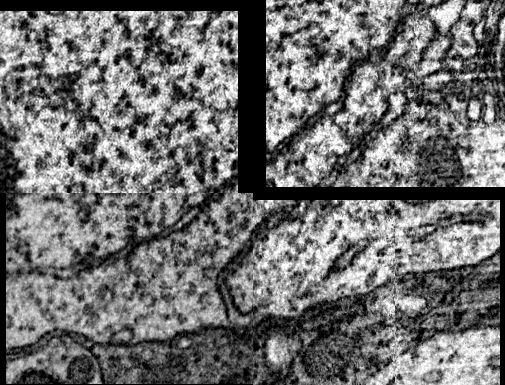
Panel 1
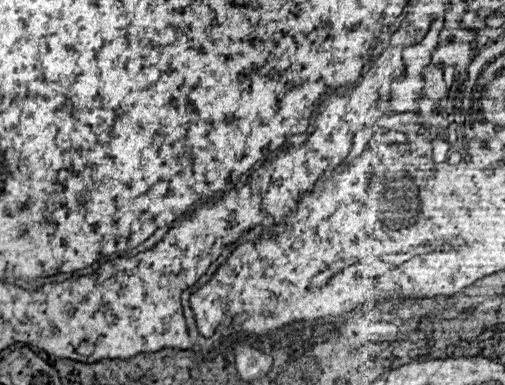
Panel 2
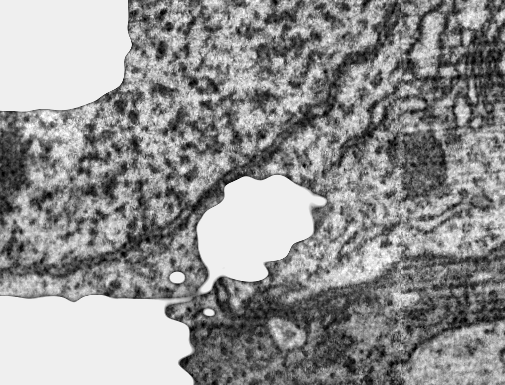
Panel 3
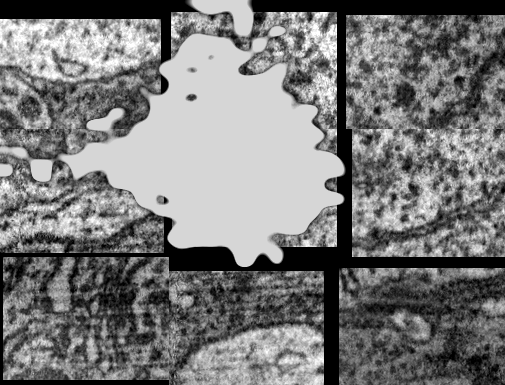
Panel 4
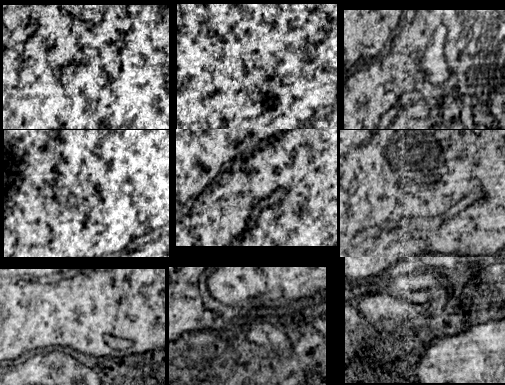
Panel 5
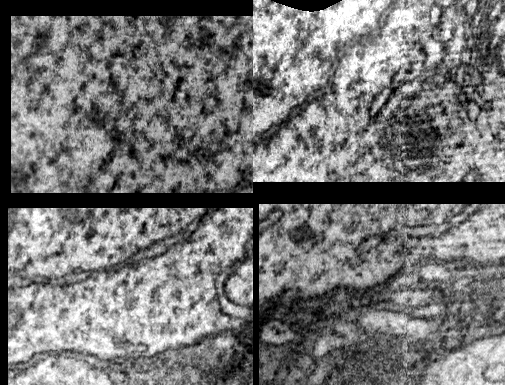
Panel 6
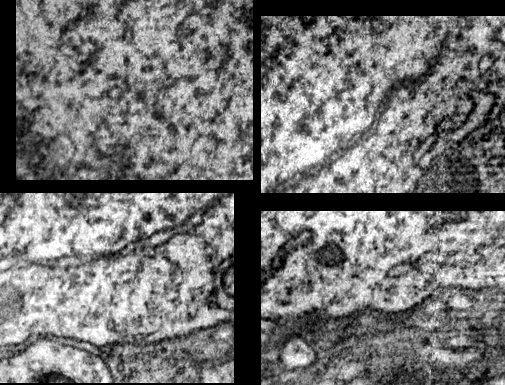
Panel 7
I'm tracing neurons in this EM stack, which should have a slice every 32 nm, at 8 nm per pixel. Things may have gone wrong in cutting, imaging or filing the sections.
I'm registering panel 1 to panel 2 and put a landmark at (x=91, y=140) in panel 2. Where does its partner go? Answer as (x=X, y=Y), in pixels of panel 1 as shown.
(x=98, y=135)

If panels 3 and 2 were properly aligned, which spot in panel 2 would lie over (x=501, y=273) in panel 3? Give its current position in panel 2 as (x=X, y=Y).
(x=470, y=311)

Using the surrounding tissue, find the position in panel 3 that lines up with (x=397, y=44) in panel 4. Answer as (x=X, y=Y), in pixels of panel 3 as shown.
(x=252, y=48)

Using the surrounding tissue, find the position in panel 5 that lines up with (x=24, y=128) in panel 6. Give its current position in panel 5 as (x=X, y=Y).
(x=15, y=116)

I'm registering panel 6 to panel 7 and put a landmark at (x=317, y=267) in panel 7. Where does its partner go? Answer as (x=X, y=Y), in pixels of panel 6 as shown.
(x=287, y=245)

